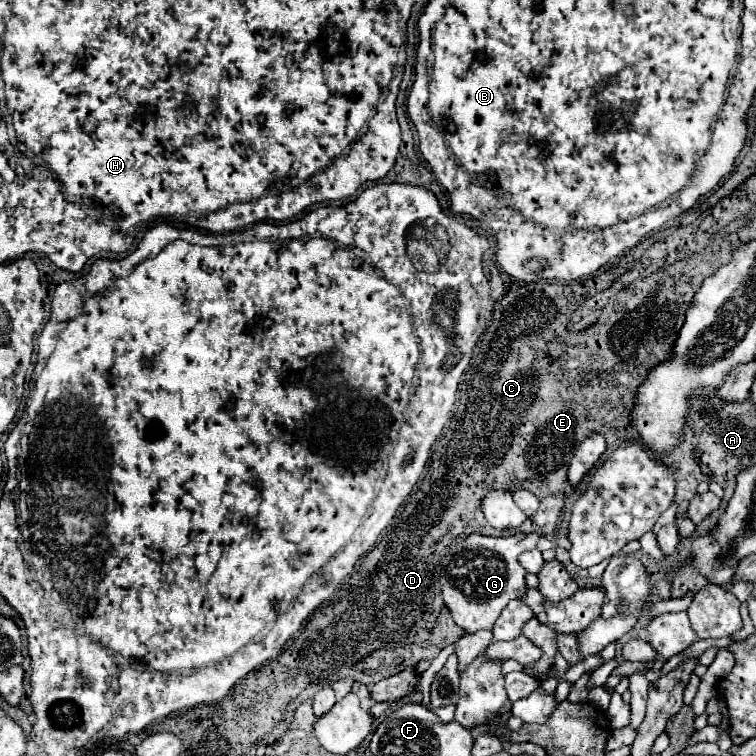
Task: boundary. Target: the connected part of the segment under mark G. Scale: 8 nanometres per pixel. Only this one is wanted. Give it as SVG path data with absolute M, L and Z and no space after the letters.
M472 533L446 553L440 577L442 597L458 627L466 633L476 633L480 629L490 631L508 601L524 597L528 571L520 565L518 555L538 549L538 541L538 533L518 533L510 537L484 537Z

